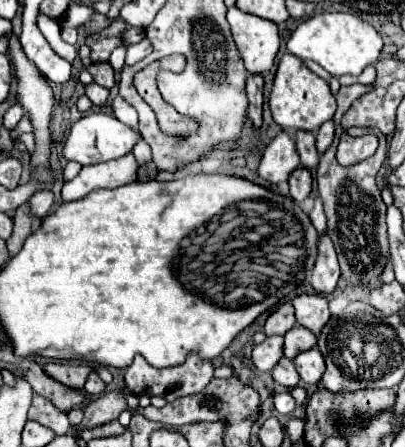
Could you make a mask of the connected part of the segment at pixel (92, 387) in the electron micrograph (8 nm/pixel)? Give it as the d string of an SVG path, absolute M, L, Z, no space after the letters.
M93 371L89 377L87 377L84 389L90 395L99 395L99 393L103 393L105 391L105 383L99 379L99 375Z

